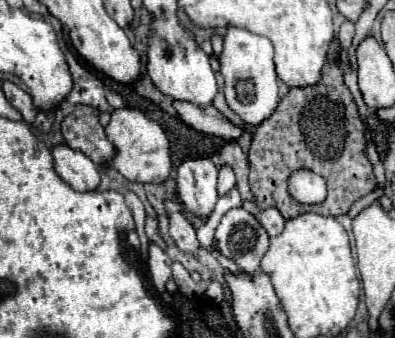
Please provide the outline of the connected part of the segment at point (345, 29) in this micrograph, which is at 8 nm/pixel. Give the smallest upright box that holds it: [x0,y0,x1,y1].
[338,21,354,49]

